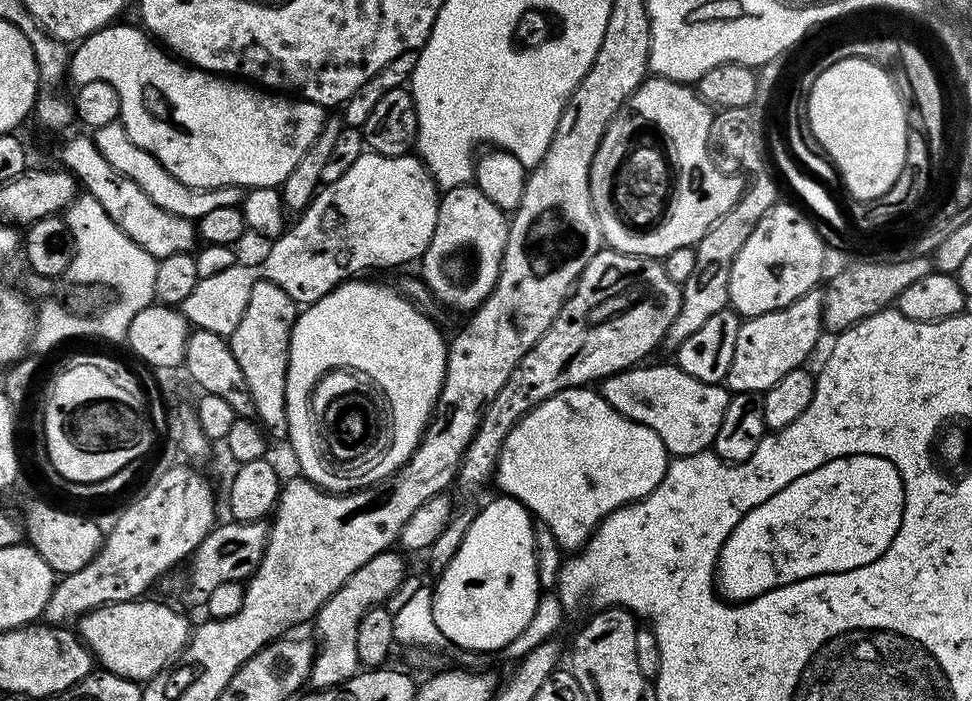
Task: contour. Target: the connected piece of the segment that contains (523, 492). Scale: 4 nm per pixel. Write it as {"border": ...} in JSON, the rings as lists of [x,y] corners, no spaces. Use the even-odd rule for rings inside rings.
{"border":[[[581,386],[578,388],[563,388],[561,392],[554,393],[550,398],[546,398],[542,403],[536,405],[528,411],[521,420],[516,421],[512,425],[510,434],[504,439],[503,446],[500,447],[500,456],[496,459],[494,469],[495,483],[500,483],[500,488],[505,493],[505,497],[511,498],[524,505],[529,513],[537,521],[540,520],[546,527],[552,531],[552,536],[564,548],[581,549],[587,543],[589,536],[595,532],[600,522],[607,518],[615,508],[620,508],[623,504],[630,504],[633,500],[642,500],[645,496],[649,496],[654,490],[654,486],[658,486],[658,482],[662,482],[662,478],[666,474],[670,463],[670,453],[664,447],[664,443],[654,430],[650,430],[646,426],[642,426],[638,422],[634,422],[630,418],[626,418],[618,410],[609,407],[607,401],[601,396],[599,391],[592,391],[589,387]]]}

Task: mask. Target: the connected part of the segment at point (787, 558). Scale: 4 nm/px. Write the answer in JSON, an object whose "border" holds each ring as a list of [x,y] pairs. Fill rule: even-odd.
{"border":[[[839,456],[822,466],[818,466],[814,470],[810,470],[806,474],[802,474],[802,478],[794,478],[794,482],[790,482],[782,490],[778,490],[770,498],[766,498],[766,502],[762,502],[758,506],[751,508],[738,522],[738,526],[734,526],[734,530],[720,547],[720,558],[717,560],[714,569],[714,580],[718,585],[719,591],[729,601],[747,602],[756,596],[766,594],[770,590],[781,588],[787,584],[793,584],[799,580],[805,580],[811,576],[854,570],[858,566],[866,566],[870,562],[874,562],[888,549],[890,542],[894,542],[894,534],[898,534],[900,523],[905,518],[904,483],[898,474],[898,470],[891,462],[881,456]]]}

